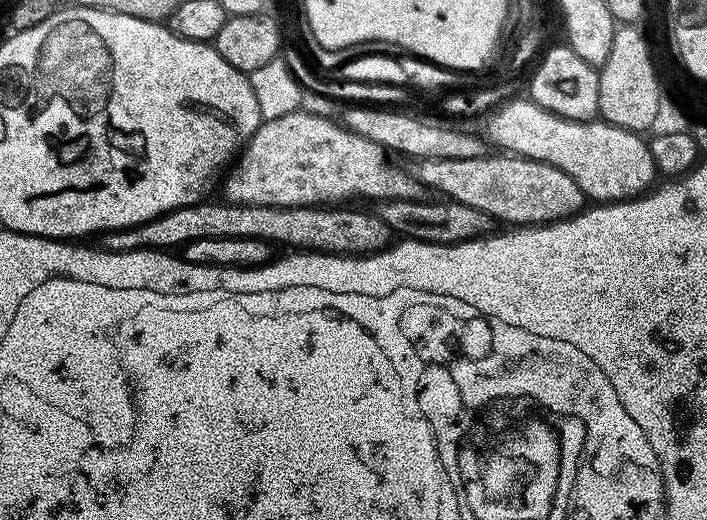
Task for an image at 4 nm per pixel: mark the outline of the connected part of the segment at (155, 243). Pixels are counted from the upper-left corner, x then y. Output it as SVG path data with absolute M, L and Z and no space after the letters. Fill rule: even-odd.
M201 202L182 206L178 210L170 210L150 222L142 222L133 228L119 228L113 232L105 231L99 237L98 244L105 252L139 252L141 250L176 250L186 242L194 242L198 238L262 238L271 240L273 245L285 244L288 250L305 252L327 252L329 256L355 256L379 252L381 248L393 243L394 233L386 222L375 211L359 212L356 206L309 206L306 208L271 208L270 206L254 206L253 204L208 204Z

